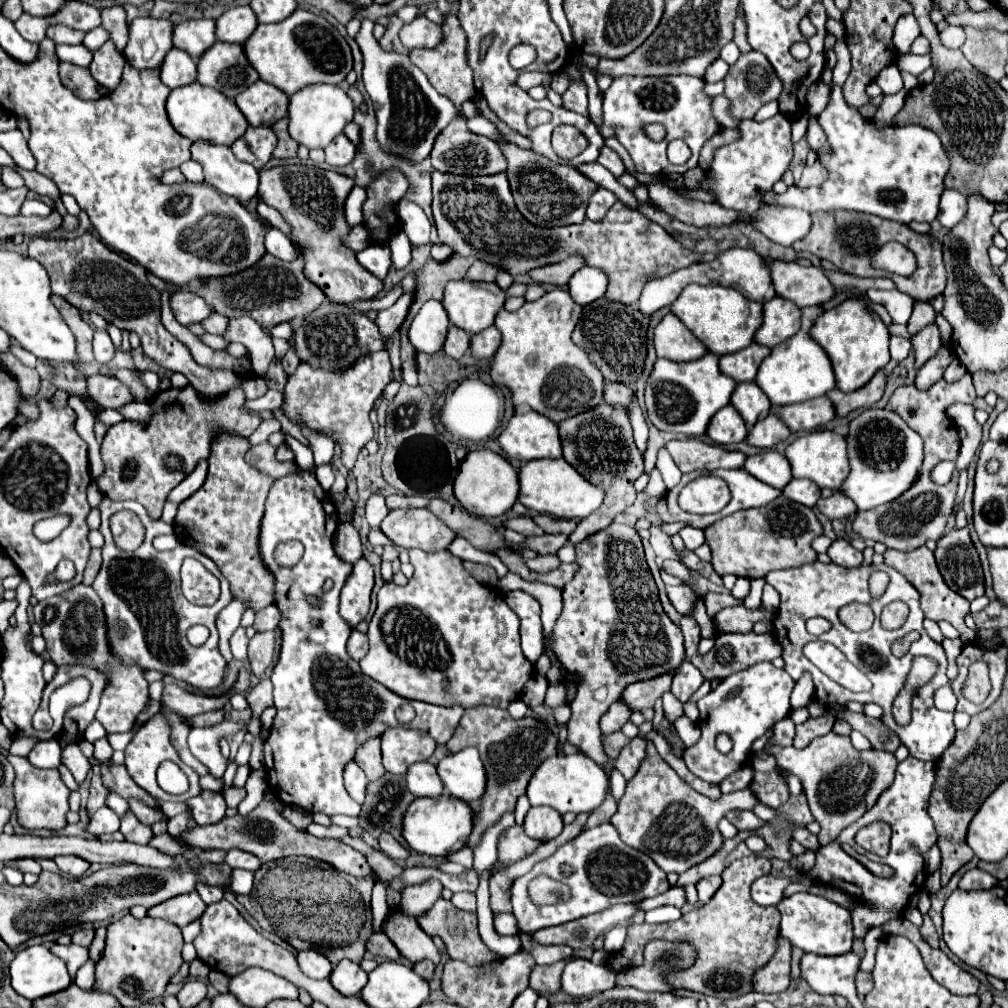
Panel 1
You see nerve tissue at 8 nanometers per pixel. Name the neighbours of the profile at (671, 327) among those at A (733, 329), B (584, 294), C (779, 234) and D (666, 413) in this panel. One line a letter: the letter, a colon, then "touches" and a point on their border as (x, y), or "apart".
A: touches (690, 330)
B: apart
C: apart
D: touches (683, 361)

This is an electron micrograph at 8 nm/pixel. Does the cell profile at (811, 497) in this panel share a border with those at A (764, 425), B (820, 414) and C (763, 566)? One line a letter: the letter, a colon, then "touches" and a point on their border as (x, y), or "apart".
A: apart
B: apart
C: touches (796, 501)

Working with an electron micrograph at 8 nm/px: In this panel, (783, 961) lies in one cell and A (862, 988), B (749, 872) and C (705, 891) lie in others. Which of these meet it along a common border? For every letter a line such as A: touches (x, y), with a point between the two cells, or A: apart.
A: apart
B: touches (769, 960)
C: apart

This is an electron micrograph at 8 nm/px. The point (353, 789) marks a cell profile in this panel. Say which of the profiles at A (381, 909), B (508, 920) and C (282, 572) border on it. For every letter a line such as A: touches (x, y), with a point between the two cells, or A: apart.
A: apart
B: apart
C: touches (345, 786)

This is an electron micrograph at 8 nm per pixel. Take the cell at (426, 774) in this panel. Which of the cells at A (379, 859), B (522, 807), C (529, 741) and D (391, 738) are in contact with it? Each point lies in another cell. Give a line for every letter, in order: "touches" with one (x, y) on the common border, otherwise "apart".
A: apart
B: apart
C: apart
D: touches (415, 762)

